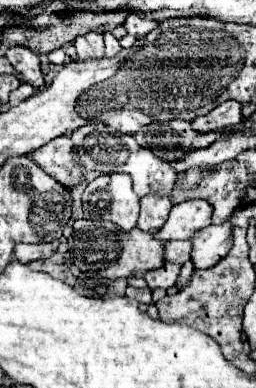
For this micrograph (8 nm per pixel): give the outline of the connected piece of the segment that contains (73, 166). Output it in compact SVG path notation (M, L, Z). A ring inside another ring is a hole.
M68 135L60 139L52 139L38 151L32 153L34 163L44 169L50 177L54 177L66 189L74 189L82 181L82 167L74 161L74 143Z

